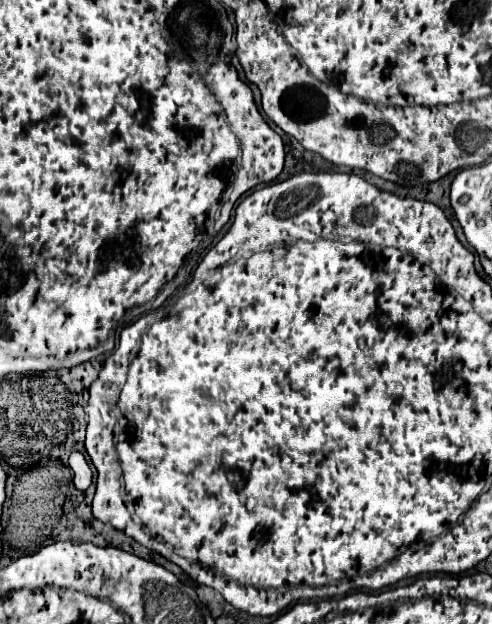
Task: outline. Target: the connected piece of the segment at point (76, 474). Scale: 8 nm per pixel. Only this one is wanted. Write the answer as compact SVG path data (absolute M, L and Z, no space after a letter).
M72 452L68 466L72 470L72 480L78 490L86 490L92 484L92 470L82 452Z

